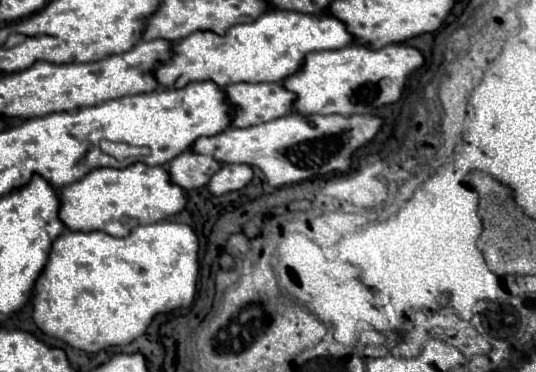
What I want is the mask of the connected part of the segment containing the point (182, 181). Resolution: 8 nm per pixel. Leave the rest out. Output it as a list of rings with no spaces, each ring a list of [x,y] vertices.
[[[191,150],[169,162],[171,180],[185,190],[207,186],[207,182],[217,170],[221,170],[221,162],[217,162],[213,156],[195,154]]]

